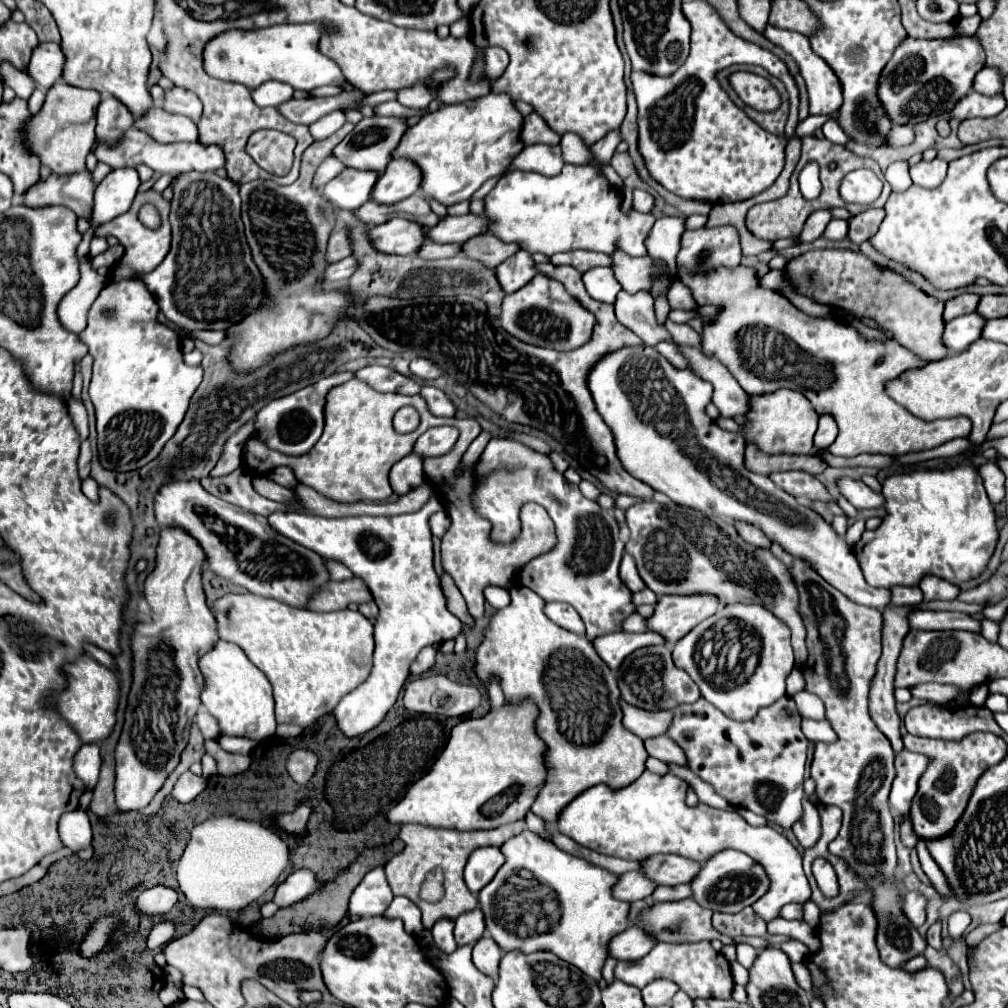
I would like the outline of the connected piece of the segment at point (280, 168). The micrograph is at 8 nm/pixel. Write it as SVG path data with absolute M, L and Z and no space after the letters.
M258 130L250 136L246 150L270 174L288 174L294 146L294 138L280 130Z

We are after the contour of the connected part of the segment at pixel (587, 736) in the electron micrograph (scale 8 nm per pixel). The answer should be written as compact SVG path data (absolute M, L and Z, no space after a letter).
M516 586L512 590L512 602L506 608L498 610L482 632L484 638L476 650L474 672L482 682L498 676L508 704L520 704L524 698L530 698L538 706L536 734L546 744L546 780L536 802L532 804L532 812L542 820L556 822L560 810L582 790L600 782L610 784L610 788L622 788L634 782L644 772L644 760L648 758L648 754L642 746L642 740L622 726L616 674L606 666L606 662L602 662L602 658L598 658L598 652L584 636L556 626L552 620L546 618L542 608L544 600L538 598L538 594L534 594L530 588Z

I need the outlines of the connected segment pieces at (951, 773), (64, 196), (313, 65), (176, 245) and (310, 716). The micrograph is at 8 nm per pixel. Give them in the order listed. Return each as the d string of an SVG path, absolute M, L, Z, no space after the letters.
M974 732L960 742L930 740L906 734L904 746L912 752L928 756L930 760L926 772L918 782L918 792L910 806L914 832L920 838L936 838L938 834L946 834L946 830L950 830L950 826L954 826L954 822L958 822L958 818L962 816L962 810L966 808L978 776L1006 756L1006 742L990 732Z
M90 172L70 174L70 176L50 176L44 182L38 182L32 186L32 190L26 192L24 204L26 206L66 206L76 216L86 216L90 220L90 206L94 196L94 184L90 178Z
M316 23L276 24L260 30L220 34L214 42L206 44L204 70L214 78L240 82L252 90L266 80L290 84L294 90L314 90L326 84L342 86L346 82L342 70L318 48L322 32L332 31L325 27Z
M182 172L182 174L176 174L172 176L172 182L170 182L170 188L174 192L172 196L172 208L170 208L170 224L172 224L172 246L170 246L170 252L166 254L166 258L162 260L162 264L158 264L150 274L146 274L142 280L144 284L148 286L148 290L154 294L162 314L172 322L176 324L178 328L186 328L186 330L228 330L230 326L242 322L246 316L254 314L256 310L262 308L262 304L268 302L268 294L266 294L266 282L264 282L264 276L262 272L258 270L256 262L252 260L252 252L250 252L250 246L246 242L246 236L244 236L244 224L240 220L240 196L238 196L238 184L232 182L230 178L220 178L216 172Z
M250 592L226 594L214 600L210 610L214 612L220 640L238 644L246 652L250 662L256 668L260 668L270 680L276 702L276 722L294 722L304 728L310 726L318 716L330 712L342 696L356 690L370 674L374 652L372 620L364 618L358 610L346 608L336 612L314 614Z

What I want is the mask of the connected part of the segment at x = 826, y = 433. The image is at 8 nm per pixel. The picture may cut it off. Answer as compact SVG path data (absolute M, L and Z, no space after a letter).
M828 414L820 416L820 420L818 420L818 430L816 430L816 436L814 436L814 446L816 446L816 448L826 448L826 446L830 446L830 442L834 442L836 434L838 434L836 420L830 418Z

